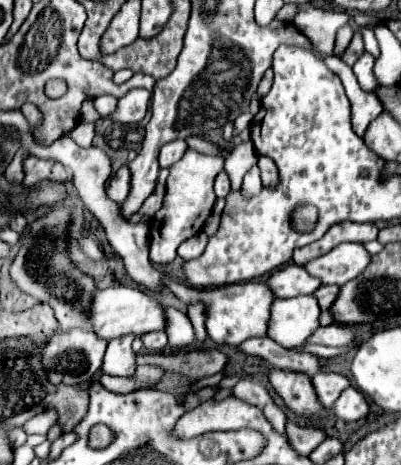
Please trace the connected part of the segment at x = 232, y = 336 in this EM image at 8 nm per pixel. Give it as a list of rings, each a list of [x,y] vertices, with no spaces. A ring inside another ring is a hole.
[[[162,273],[162,285],[168,287],[176,297],[184,303],[192,301],[204,301],[208,305],[208,319],[206,319],[206,331],[208,337],[218,345],[232,345],[238,347],[246,339],[252,337],[266,337],[268,335],[268,323],[270,323],[270,307],[274,303],[274,293],[266,283],[250,281],[250,283],[236,283],[230,287],[216,287],[210,291],[196,291],[188,285],[172,281],[166,273]]]

